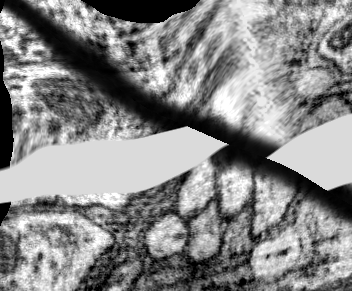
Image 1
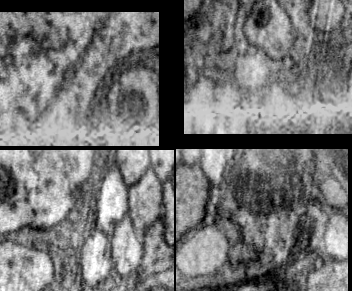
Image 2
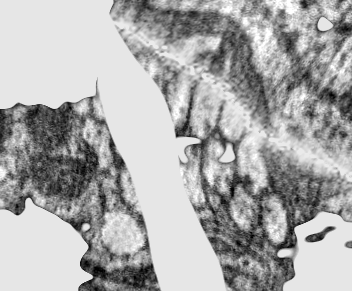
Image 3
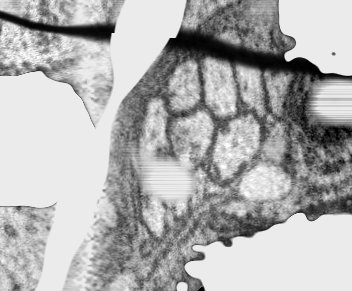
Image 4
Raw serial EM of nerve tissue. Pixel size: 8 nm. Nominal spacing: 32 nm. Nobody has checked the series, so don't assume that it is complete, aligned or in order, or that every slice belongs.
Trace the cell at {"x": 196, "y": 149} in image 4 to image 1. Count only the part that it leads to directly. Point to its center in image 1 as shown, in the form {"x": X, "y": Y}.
{"x": 236, "y": 181}

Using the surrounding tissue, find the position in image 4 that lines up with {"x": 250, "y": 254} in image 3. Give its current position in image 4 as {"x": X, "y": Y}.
{"x": 186, "y": 236}

